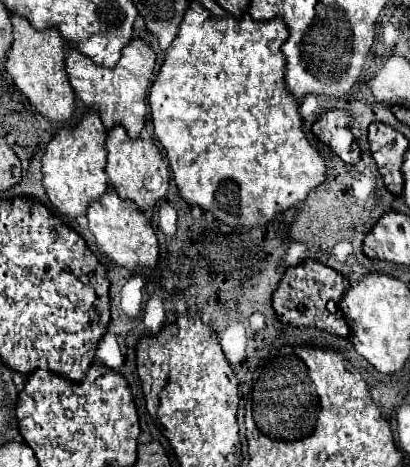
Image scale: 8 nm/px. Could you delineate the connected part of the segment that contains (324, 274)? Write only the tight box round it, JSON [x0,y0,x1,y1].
[273,260,349,338]

